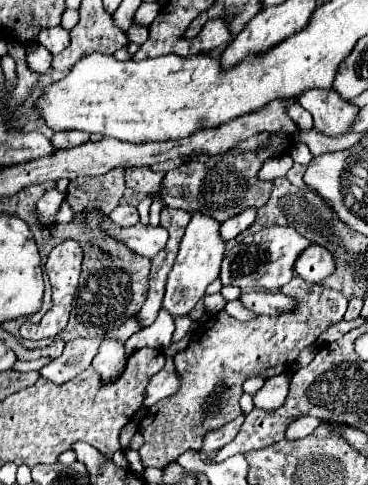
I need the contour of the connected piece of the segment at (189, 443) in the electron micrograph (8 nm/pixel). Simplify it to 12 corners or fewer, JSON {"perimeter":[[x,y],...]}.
{"perimeter":[[294,276],[294,312],[218,312],[174,356],[182,386],[140,424],[144,466],[200,450],[242,414],[244,380],[286,372],[342,320]]}

